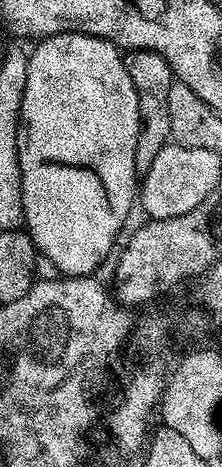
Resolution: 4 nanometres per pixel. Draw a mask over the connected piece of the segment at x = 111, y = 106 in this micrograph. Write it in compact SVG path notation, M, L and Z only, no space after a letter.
M66 32L63 36L50 36L46 40L39 41L35 45L36 49L31 49L28 58L28 73L26 74L26 86L24 87L24 97L20 103L20 119L18 121L18 151L20 154L19 170L20 170L20 210L22 213L22 224L28 233L28 237L34 242L37 253L41 257L44 256L57 268L57 273L63 274L68 278L88 278L99 269L100 264L110 254L112 248L117 247L118 241L116 239L120 236L120 231L124 228L124 223L128 220L128 215L132 212L132 204L134 208L134 201L138 196L138 173L134 166L134 152L138 150L138 134L140 133L140 110L138 108L138 94L134 90L134 82L130 82L130 74L126 74L126 66L124 65L124 56L121 49L117 48L115 44L107 40L99 40L97 36L86 36L82 32Z

